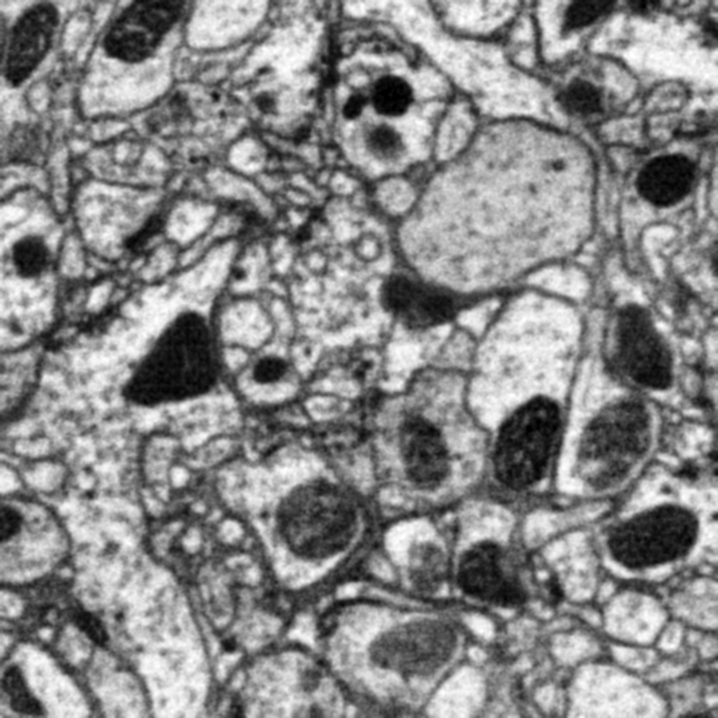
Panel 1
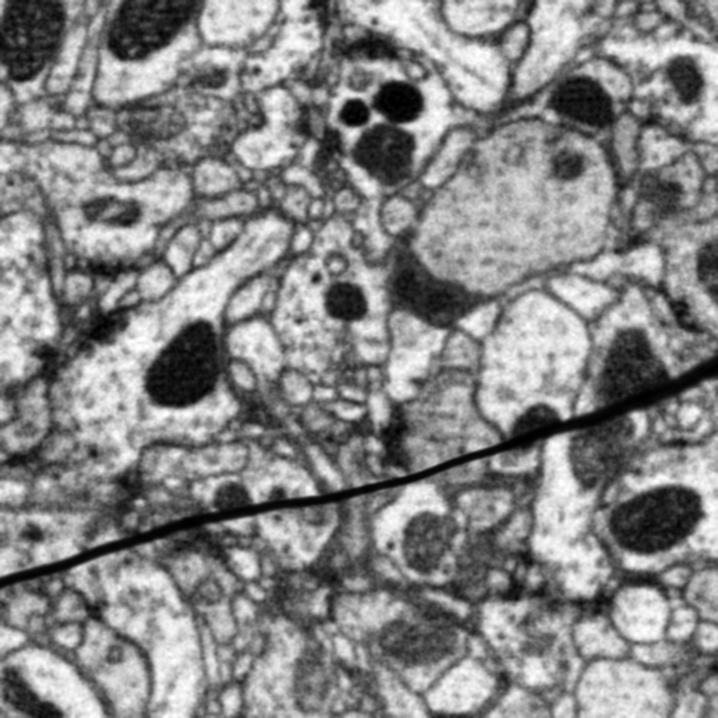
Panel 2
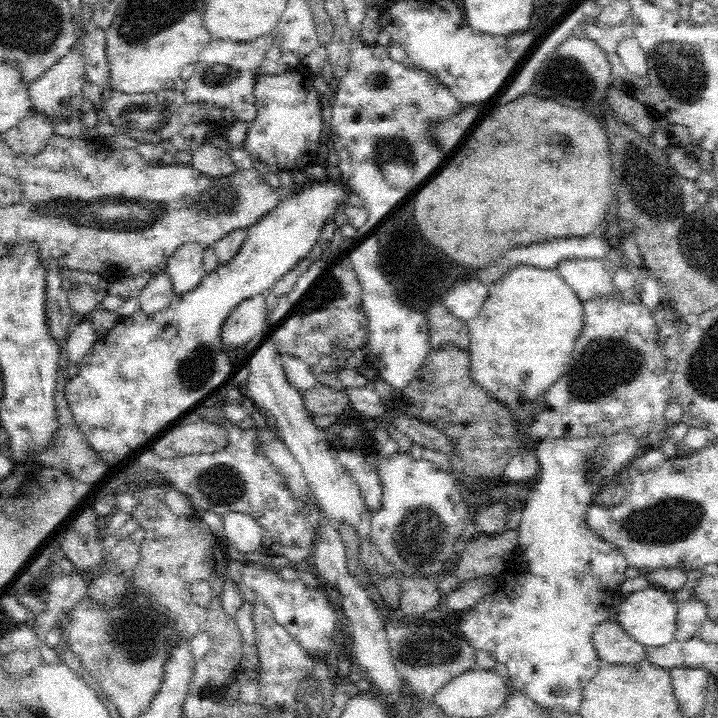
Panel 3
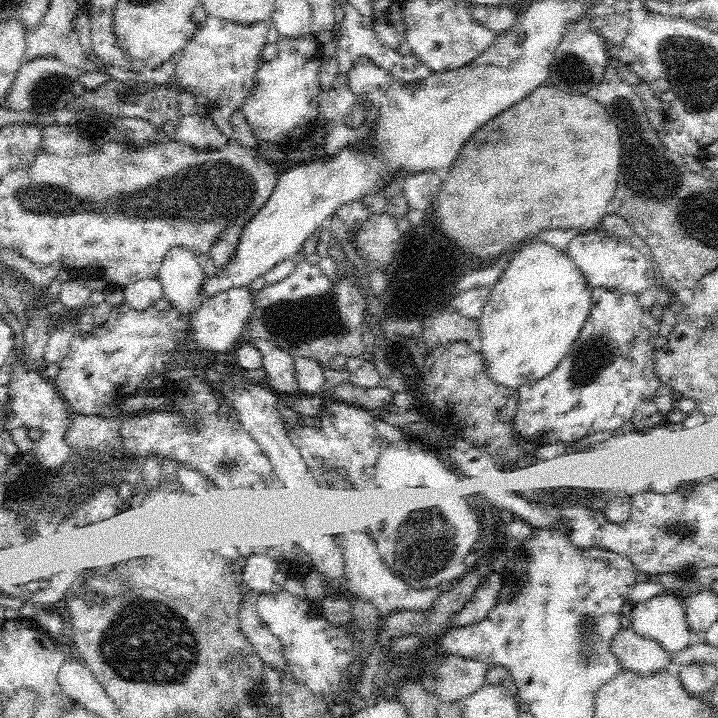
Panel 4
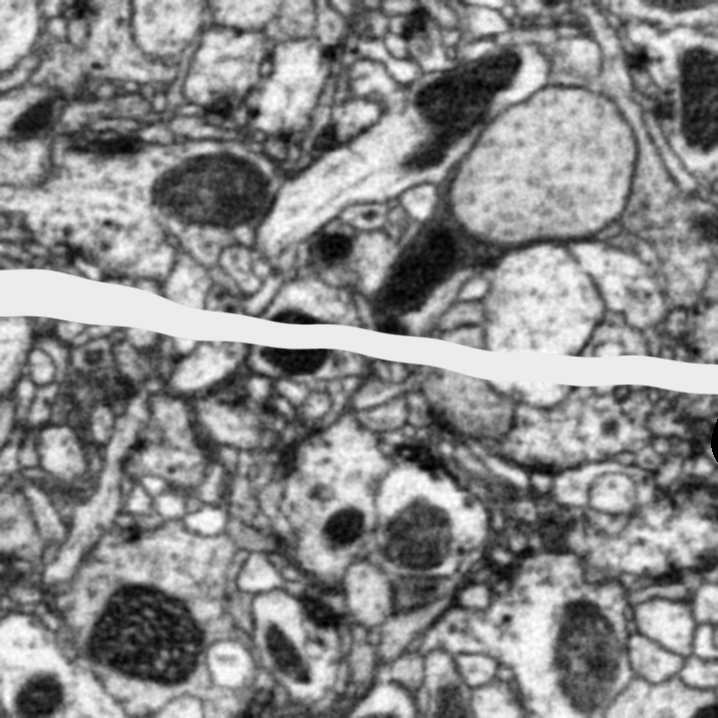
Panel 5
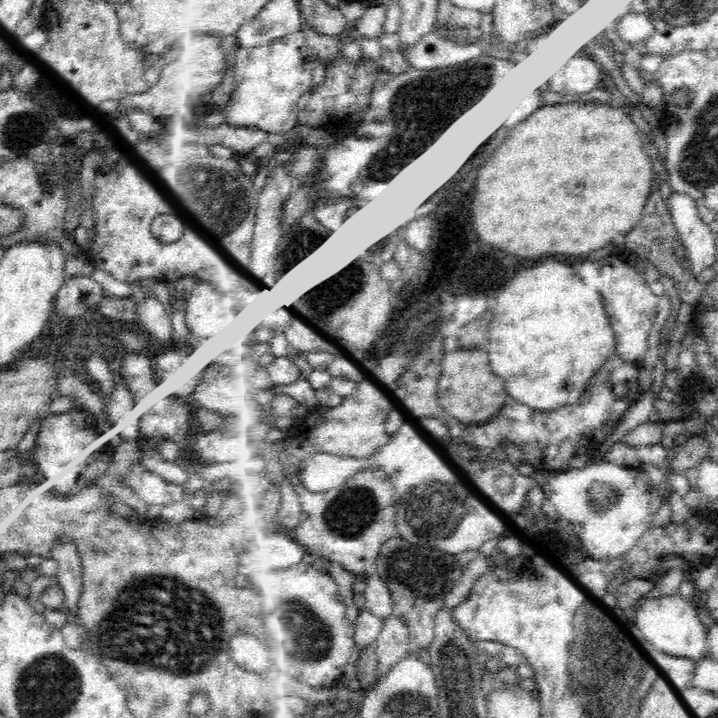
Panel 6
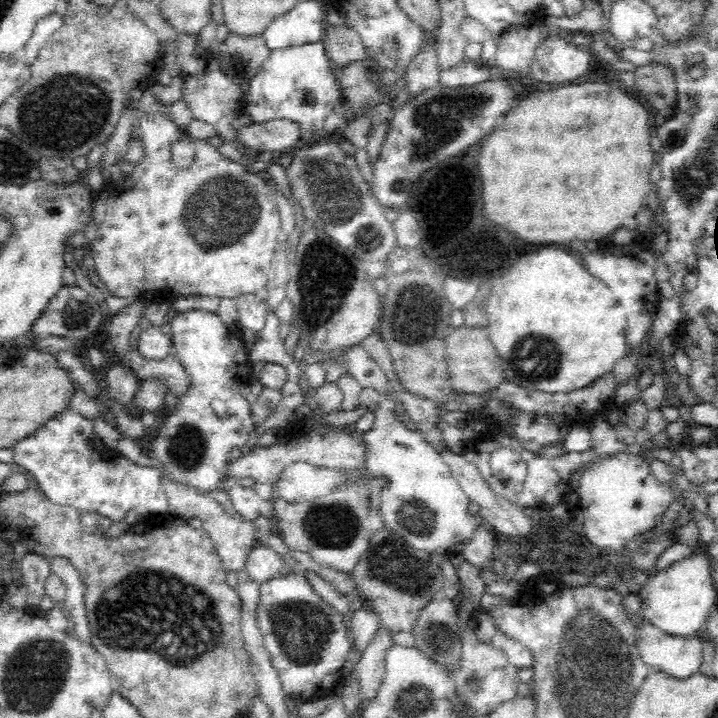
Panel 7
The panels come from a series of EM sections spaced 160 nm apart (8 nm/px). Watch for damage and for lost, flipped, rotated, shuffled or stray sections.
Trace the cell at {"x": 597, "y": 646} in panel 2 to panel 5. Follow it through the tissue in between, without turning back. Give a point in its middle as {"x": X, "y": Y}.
{"x": 648, "y": 661}

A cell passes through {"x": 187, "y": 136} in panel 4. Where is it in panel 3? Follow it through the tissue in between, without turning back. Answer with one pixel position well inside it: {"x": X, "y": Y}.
{"x": 214, "y": 163}

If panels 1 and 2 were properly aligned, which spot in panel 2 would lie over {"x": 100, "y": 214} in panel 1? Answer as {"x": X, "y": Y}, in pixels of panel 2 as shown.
{"x": 102, "y": 220}

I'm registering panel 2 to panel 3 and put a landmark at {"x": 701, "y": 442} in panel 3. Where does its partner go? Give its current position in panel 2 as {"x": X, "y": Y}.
{"x": 698, "y": 426}

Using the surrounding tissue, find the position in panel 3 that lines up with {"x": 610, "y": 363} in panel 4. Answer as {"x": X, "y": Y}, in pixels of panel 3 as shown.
{"x": 610, "y": 383}

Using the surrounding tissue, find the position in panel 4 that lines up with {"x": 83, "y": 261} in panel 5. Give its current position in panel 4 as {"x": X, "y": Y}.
{"x": 80, "y": 278}

